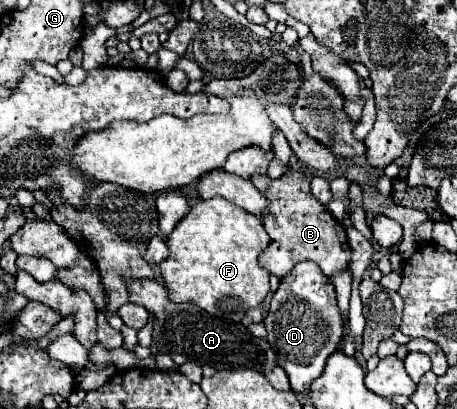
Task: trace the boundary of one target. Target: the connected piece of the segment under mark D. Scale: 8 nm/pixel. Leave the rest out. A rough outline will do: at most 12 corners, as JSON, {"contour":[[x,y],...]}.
{"contour":[[297,263],[273,293],[267,341],[307,393],[339,349],[333,281]]}

